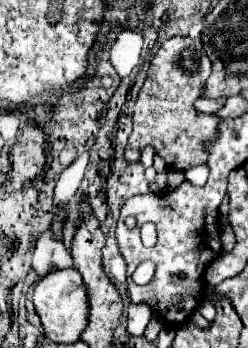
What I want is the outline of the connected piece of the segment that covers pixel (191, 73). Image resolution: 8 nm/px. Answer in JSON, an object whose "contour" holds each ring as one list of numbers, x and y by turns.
{"contour":[[171,37,155,53,149,75,139,91,133,109,133,133,125,149,127,163,139,163,141,151,153,147,171,171,185,171,199,163,207,163,209,145,217,139,217,125,221,117,217,113,201,113,195,109,195,101,203,97,205,81,211,73,211,61,203,51,201,41,191,37]]}

